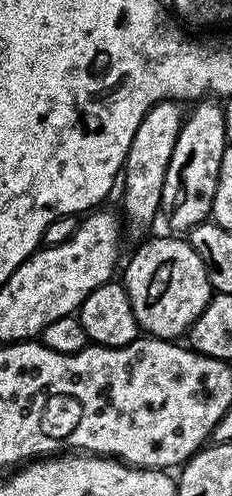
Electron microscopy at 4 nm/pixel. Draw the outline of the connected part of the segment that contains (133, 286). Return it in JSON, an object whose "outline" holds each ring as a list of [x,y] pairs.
{"outline":[[[182,236],[170,237],[174,238],[154,238],[131,256],[124,285],[139,327],[151,338],[178,340],[194,327],[204,308],[208,308],[212,287],[204,260],[196,256],[189,241]]]}

